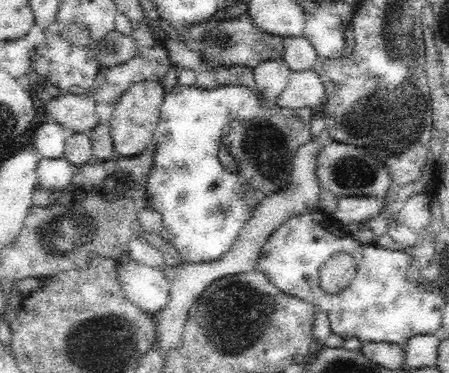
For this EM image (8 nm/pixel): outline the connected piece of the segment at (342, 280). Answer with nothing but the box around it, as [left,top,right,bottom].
[318,252,356,295]

